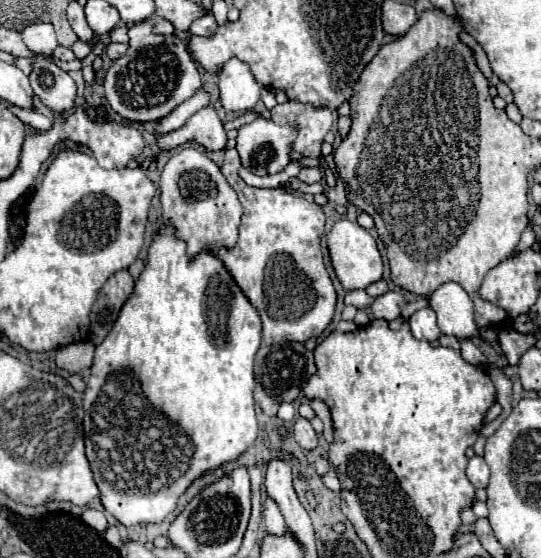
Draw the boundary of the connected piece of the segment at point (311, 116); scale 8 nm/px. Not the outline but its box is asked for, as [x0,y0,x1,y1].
[270,101,332,157]

